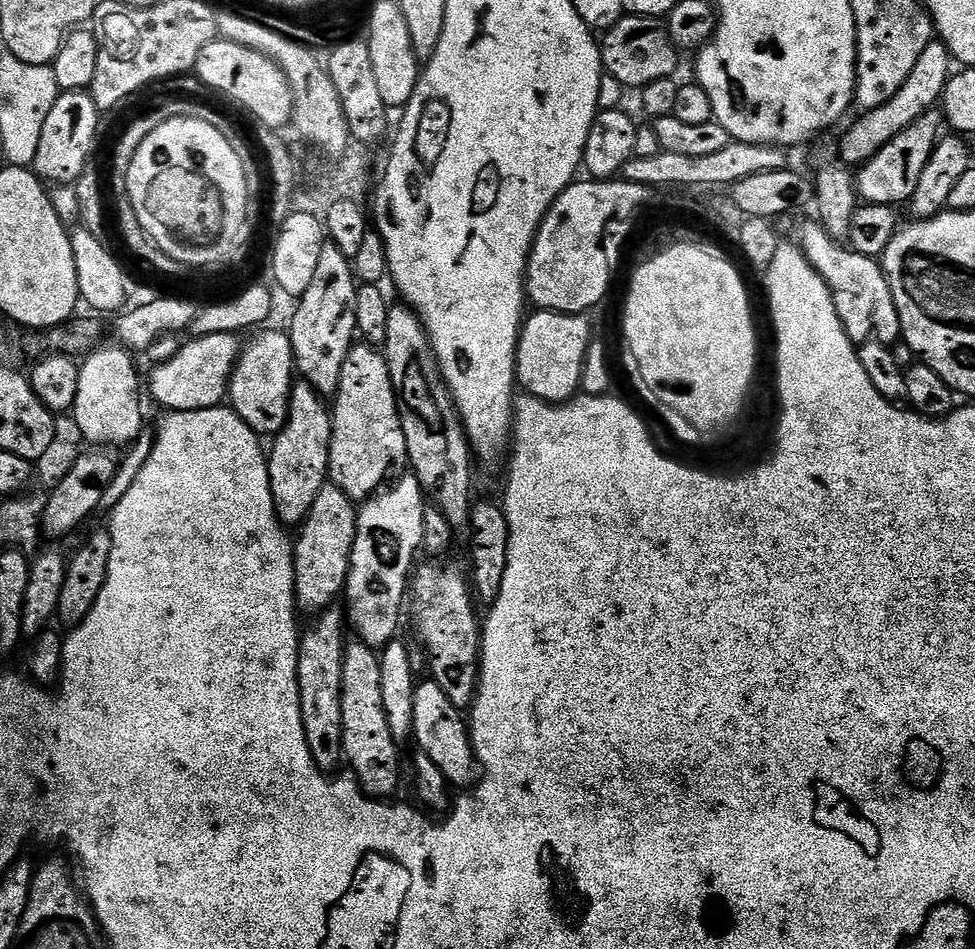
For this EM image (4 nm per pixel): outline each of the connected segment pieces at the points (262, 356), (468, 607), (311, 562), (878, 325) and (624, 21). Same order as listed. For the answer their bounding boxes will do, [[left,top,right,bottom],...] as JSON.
[[228,331,296,438],[410,564,482,710],[294,483,357,614],[796,219,901,346],[600,15,678,90]]

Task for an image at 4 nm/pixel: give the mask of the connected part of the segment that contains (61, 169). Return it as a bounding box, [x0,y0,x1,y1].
[34,91,102,185]

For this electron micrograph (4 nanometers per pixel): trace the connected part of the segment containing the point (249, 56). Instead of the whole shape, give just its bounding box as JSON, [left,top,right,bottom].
[194,39,293,130]

